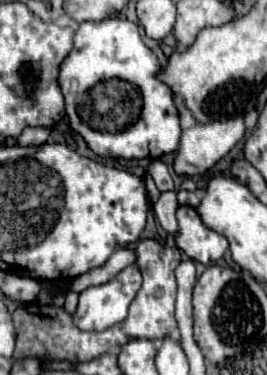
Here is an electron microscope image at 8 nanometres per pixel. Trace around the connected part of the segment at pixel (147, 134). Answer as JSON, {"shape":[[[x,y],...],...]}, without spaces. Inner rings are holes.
{"shape":[[[104,19],[98,23],[86,21],[78,27],[74,35],[74,49],[70,55],[60,63],[58,85],[62,89],[66,101],[66,115],[70,127],[84,137],[88,147],[102,157],[122,157],[122,159],[160,159],[162,155],[174,153],[180,145],[180,115],[174,103],[172,89],[158,79],[162,67],[158,57],[144,45],[140,39],[138,27],[128,19]],[[113,78],[132,81],[142,91],[143,108],[140,119],[132,129],[122,133],[96,133],[88,129],[76,117],[74,99],[84,89],[90,89],[98,82],[108,81]]]}

